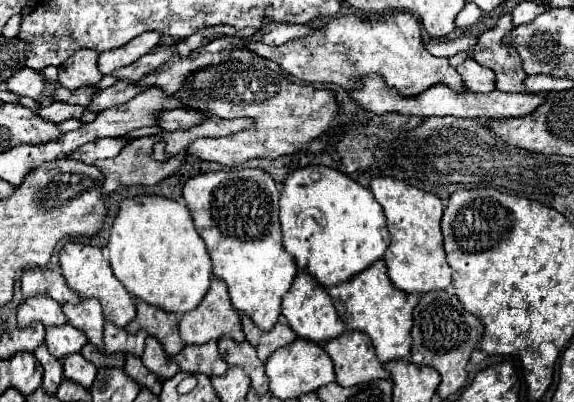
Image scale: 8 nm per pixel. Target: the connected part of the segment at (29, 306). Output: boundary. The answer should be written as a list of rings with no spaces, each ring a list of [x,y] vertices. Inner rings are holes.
[[[38,293],[38,295],[24,299],[16,309],[16,319],[18,319],[18,327],[28,327],[34,321],[44,323],[46,327],[68,323],[60,305],[44,293]]]

